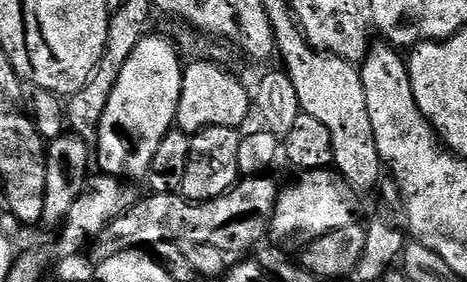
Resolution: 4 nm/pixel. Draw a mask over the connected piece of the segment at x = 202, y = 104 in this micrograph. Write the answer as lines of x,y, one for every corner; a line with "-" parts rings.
199,58
184,67
181,98
175,115
175,123
182,132
194,134
213,126
239,130
246,122
247,115
252,115
252,93
233,73
226,72
223,66
210,58

